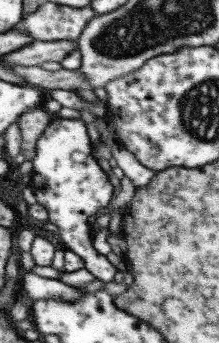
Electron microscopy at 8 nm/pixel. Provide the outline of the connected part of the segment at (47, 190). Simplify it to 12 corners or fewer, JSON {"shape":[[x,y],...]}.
{"shape":[[57,117],[37,138],[29,188],[65,249],[102,282],[116,268],[87,217],[113,187],[85,124]]}

